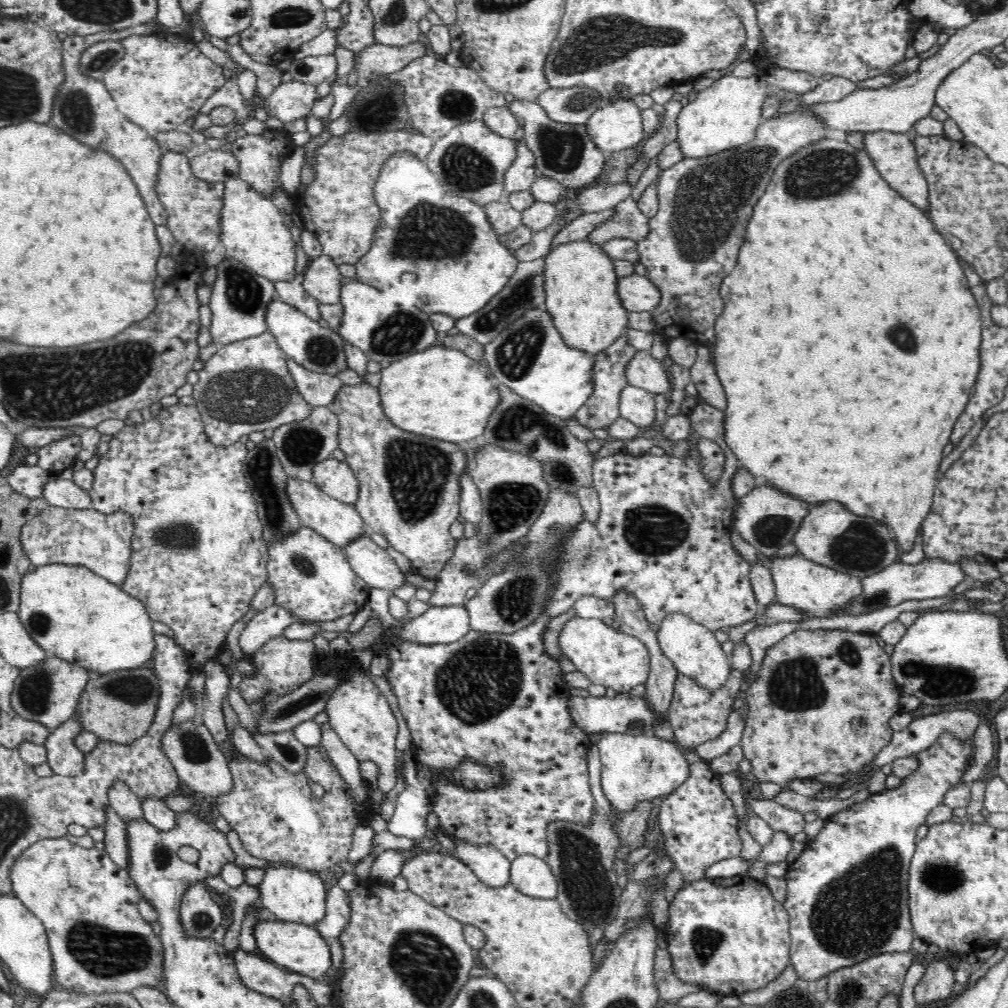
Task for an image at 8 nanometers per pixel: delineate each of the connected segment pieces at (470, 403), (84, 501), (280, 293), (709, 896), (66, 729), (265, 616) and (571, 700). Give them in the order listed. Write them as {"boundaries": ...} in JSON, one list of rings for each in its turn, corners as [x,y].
{"boundaries":[[[[438,345],[411,354],[384,368],[382,382],[380,382],[380,395],[377,398],[379,406],[383,408],[384,416],[396,428],[456,444],[470,442],[484,434],[489,419],[497,412],[500,404],[500,388],[501,385],[490,377],[483,364],[469,358],[462,350]]],[[[56,476],[46,484],[43,497],[48,501],[48,505],[60,508],[82,508],[90,509],[90,496],[87,491],[80,489],[73,480],[62,479]]],[[[302,273],[296,274],[290,282],[274,282],[274,290],[277,298],[286,305],[297,308],[312,320],[320,320],[320,304],[302,285]]],[[[734,876],[734,878],[726,878],[726,880],[684,880],[684,881],[698,881],[698,884],[692,884],[692,886],[686,886],[682,890],[676,892],[676,898],[672,900],[672,908],[670,908],[670,926],[666,930],[666,942],[668,942],[668,950],[674,958],[674,969],[672,969],[672,975],[679,982],[690,983],[691,986],[700,986],[704,990],[709,990],[721,997],[728,995],[740,995],[749,990],[760,990],[764,986],[768,986],[772,980],[776,980],[782,971],[791,965],[791,960],[787,958],[787,953],[790,952],[790,929],[789,918],[786,914],[786,910],[782,908],[780,902],[772,896],[772,892],[762,882],[758,882],[757,879],[752,877]]],[[[77,711],[49,733],[45,742],[47,762],[54,774],[76,776],[82,774],[85,754],[76,748],[74,738],[81,732]]],[[[270,606],[254,615],[244,626],[239,636],[240,648],[248,656],[252,656],[266,644],[267,634],[284,633],[289,625],[303,621],[280,606]]],[[[617,694],[613,698],[608,696],[596,698],[571,695],[568,696],[568,702],[566,703],[568,703],[570,719],[574,719],[580,730],[588,736],[599,732],[629,734],[632,736],[654,735],[654,727],[652,727],[656,722],[654,709],[640,696],[632,697],[627,694]]]]}

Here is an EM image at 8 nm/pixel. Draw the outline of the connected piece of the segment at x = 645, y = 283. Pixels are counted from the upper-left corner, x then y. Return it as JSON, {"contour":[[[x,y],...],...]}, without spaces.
{"contour":[[[640,273],[620,276],[615,281],[615,294],[628,312],[649,312],[659,300],[654,283]]]}

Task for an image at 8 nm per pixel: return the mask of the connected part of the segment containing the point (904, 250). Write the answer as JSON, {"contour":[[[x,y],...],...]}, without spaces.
{"contour":[[[819,138],[811,141],[811,144],[794,155],[784,158],[777,166],[774,178],[770,180],[768,192],[762,193],[758,200],[755,201],[754,208],[751,209],[751,216],[745,225],[746,242],[742,246],[742,252],[738,256],[738,266],[732,274],[723,277],[722,286],[719,285],[718,294],[726,298],[726,308],[722,312],[722,316],[718,316],[714,322],[714,344],[712,344],[713,364],[716,375],[720,380],[723,390],[728,394],[727,410],[724,412],[725,425],[725,441],[737,456],[739,464],[743,466],[755,479],[756,482],[762,484],[762,480],[774,480],[774,484],[782,484],[782,488],[790,488],[790,492],[798,492],[798,496],[802,496],[802,500],[810,500],[810,504],[822,504],[822,500],[838,500],[840,504],[844,504],[850,512],[854,512],[856,516],[868,516],[874,520],[886,520],[886,524],[890,524],[889,529],[893,532],[894,540],[897,542],[900,553],[910,552],[914,546],[914,540],[918,536],[918,530],[924,522],[924,518],[930,512],[932,506],[932,496],[934,496],[934,482],[936,482],[936,474],[940,468],[940,462],[944,458],[944,446],[950,442],[950,432],[954,428],[954,424],[962,415],[966,408],[966,404],[970,402],[974,388],[977,385],[979,376],[979,342],[980,333],[982,332],[983,316],[977,305],[974,295],[967,286],[965,269],[958,260],[958,255],[954,249],[948,246],[948,242],[936,230],[934,223],[930,222],[928,216],[923,213],[917,206],[914,206],[909,200],[906,200],[899,192],[896,192],[883,176],[880,175],[878,169],[874,166],[874,161],[870,159],[867,152],[858,150],[847,141],[838,141],[832,138]]]}

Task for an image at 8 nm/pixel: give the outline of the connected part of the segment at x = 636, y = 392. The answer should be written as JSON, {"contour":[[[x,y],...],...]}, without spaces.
{"contour":[[[626,384],[619,394],[619,415],[638,428],[652,426],[656,421],[654,395]]]}

